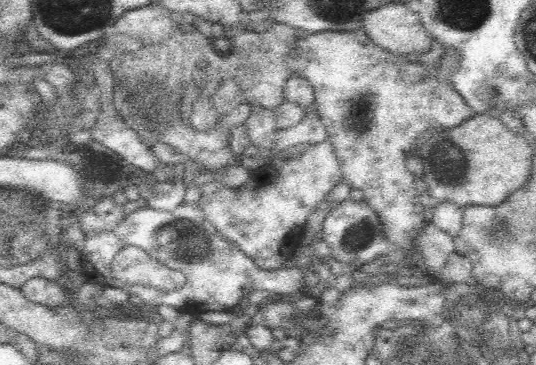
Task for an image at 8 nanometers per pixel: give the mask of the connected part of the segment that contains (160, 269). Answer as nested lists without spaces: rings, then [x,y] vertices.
[[[124,247],[112,263],[112,275],[116,281],[122,281],[126,285],[142,285],[146,289],[166,293],[180,289],[186,281],[186,275],[182,271],[154,261],[154,257],[150,257],[150,253],[142,251],[140,247]]]

